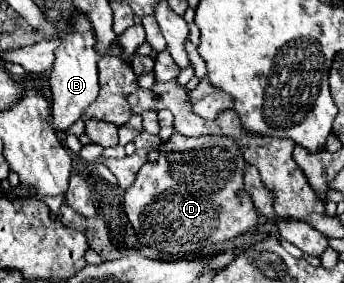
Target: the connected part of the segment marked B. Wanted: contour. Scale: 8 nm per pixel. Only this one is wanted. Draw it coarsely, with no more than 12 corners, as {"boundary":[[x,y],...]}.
{"boundary":[[86,17],[56,49],[52,125],[66,133],[98,97],[98,55]]}

